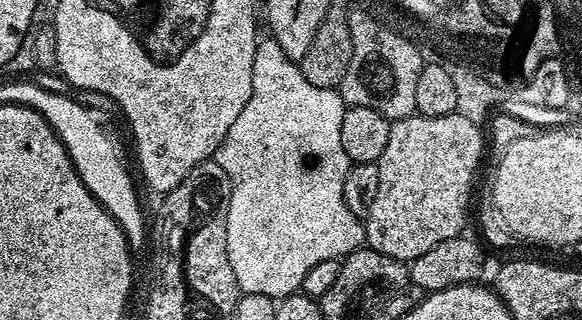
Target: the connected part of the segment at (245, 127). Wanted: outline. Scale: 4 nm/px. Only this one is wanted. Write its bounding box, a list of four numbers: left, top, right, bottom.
[216,35,366,299]

